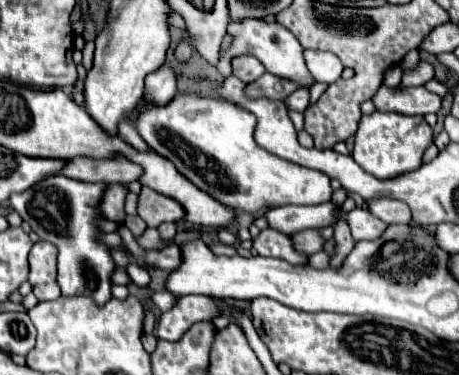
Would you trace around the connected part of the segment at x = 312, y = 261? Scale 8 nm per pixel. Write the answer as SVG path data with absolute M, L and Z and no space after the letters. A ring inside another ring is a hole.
M320 251L315 253L315 255L311 255L311 257L309 257L309 265L315 269L326 269L330 265L330 256L326 254L325 251Z

